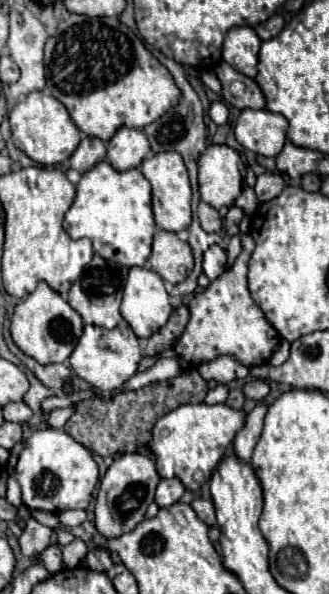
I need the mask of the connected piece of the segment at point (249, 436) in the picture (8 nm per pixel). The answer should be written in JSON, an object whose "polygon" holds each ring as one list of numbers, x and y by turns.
{"polygon":[[257,405,249,411,247,415,247,421,245,421,245,427,237,433,235,441,233,441,233,453,249,463,251,455,253,455,253,449,259,441,259,435,261,435,261,429,263,429,263,417,267,413,267,407,265,405]]}

